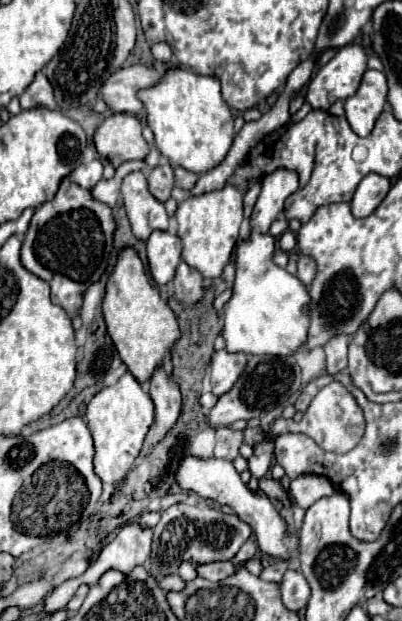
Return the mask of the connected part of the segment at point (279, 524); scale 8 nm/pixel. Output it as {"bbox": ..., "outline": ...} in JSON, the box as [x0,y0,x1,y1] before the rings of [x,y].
{"bbox":[175,457,291,561],"outline":[[[187,457],[179,465],[179,471],[177,471],[175,477],[177,477],[177,483],[183,489],[191,489],[191,491],[195,491],[201,497],[207,497],[207,499],[217,501],[219,505],[231,507],[239,515],[239,519],[243,519],[247,525],[251,525],[251,529],[255,533],[255,539],[257,539],[257,545],[259,545],[259,549],[263,553],[267,553],[267,555],[271,555],[275,559],[281,559],[281,561],[289,561],[291,559],[291,549],[285,543],[285,537],[287,537],[287,523],[285,523],[285,519],[273,507],[269,497],[265,497],[265,495],[257,497],[247,485],[243,485],[243,481],[241,481],[241,477],[235,471],[231,461]]]}

